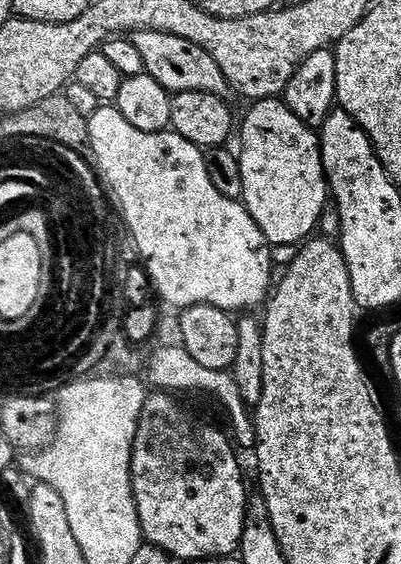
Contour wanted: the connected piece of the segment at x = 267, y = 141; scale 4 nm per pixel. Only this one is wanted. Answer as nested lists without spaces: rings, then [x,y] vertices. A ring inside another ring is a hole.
[[[264,97],[252,105],[243,121],[243,150],[237,153],[243,184],[241,201],[267,236],[268,245],[298,246],[314,234],[311,232],[318,227],[327,201],[329,205],[319,134],[287,106],[286,100]]]

